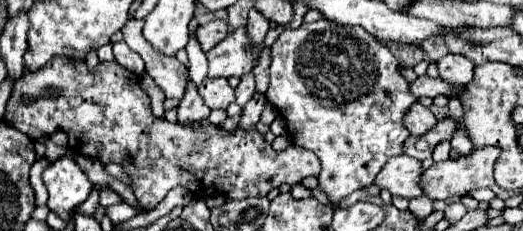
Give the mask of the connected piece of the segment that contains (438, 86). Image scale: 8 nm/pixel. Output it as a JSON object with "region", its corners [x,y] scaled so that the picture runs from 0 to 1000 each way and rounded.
{"region":[[[818,325],[811,333],[795,333],[795,351],[784,359],[784,403],[803,429],[803,420],[834,420],[834,411],[860,411],[860,403],[872,403],[880,411],[883,377],[872,377],[872,368],[857,368],[849,359],[845,342],[822,342]]]}

